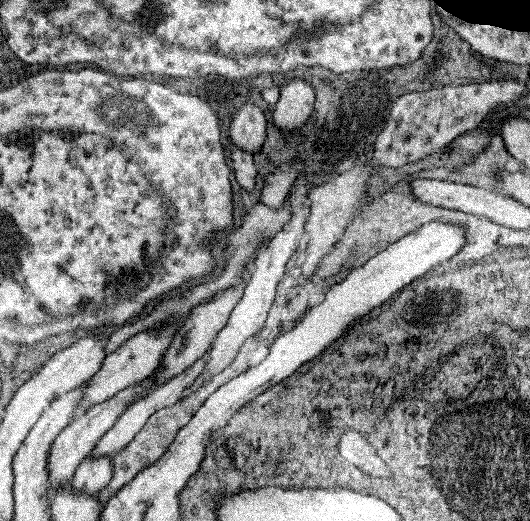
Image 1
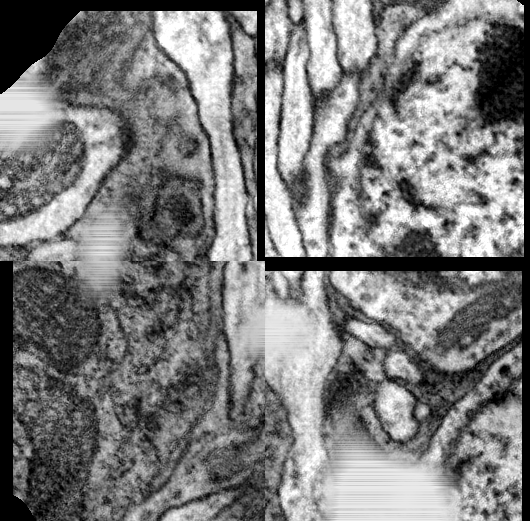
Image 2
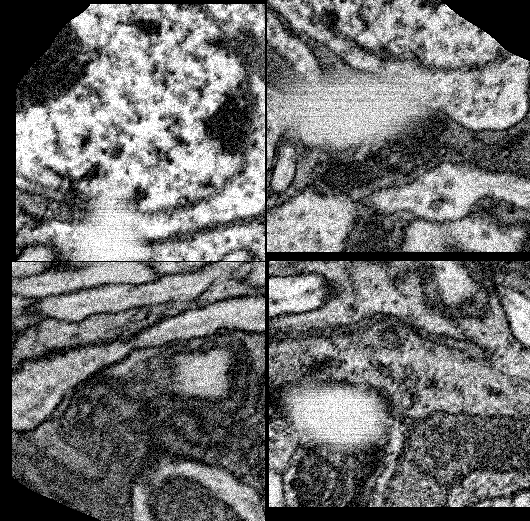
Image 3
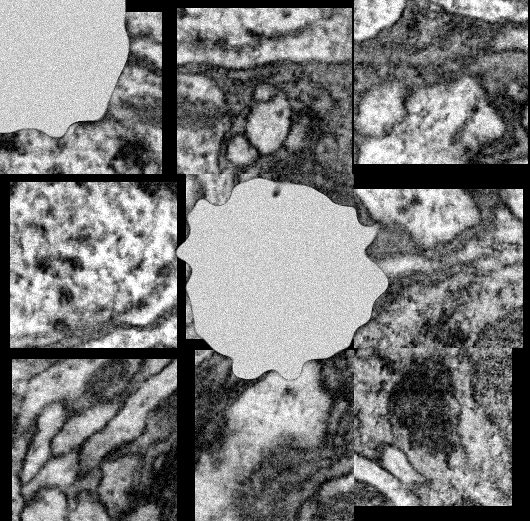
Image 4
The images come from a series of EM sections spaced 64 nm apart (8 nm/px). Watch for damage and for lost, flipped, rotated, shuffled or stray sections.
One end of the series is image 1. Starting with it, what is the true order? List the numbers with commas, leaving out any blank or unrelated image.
1, 2, 3, 4

